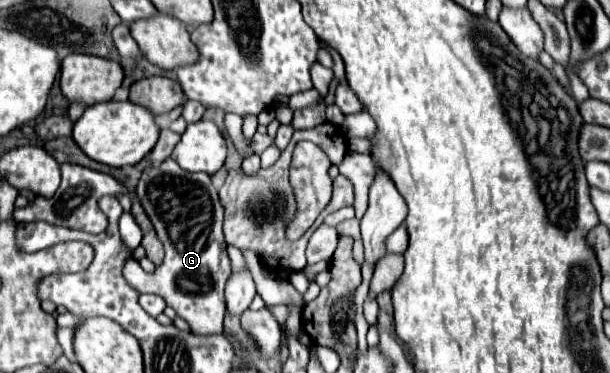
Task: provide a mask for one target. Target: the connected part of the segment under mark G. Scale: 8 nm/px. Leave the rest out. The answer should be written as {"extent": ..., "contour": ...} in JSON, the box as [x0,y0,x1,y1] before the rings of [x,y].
{"extent":[124,159,232,335],"contour":[[[174,159],[144,169],[138,181],[138,197],[148,213],[160,241],[164,243],[166,257],[154,273],[146,273],[136,259],[124,265],[124,277],[140,293],[160,295],[186,323],[194,335],[220,335],[226,315],[224,287],[232,275],[230,257],[222,233],[224,207],[210,181],[210,175],[184,171]]]}

